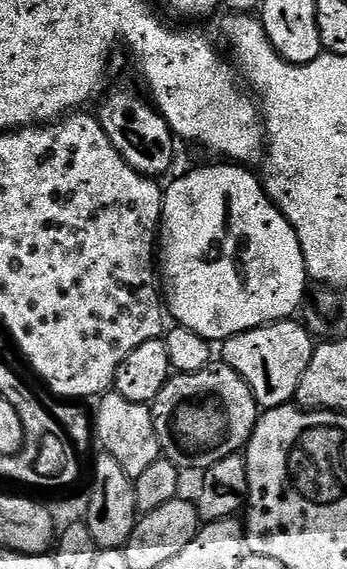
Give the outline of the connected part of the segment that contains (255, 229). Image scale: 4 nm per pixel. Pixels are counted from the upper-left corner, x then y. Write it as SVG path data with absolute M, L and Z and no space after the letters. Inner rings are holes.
M218 163L222 165L206 165L203 169L194 169L183 177L178 177L169 186L165 186L162 195L162 223L160 226L160 285L164 290L164 305L175 317L177 324L188 331L196 331L205 341L221 343L230 337L240 335L244 331L259 329L265 325L275 325L278 321L289 321L301 310L307 296L308 274L304 255L300 247L300 239L292 227L292 223L275 207L266 194L266 186L254 173L249 173L242 163Z

